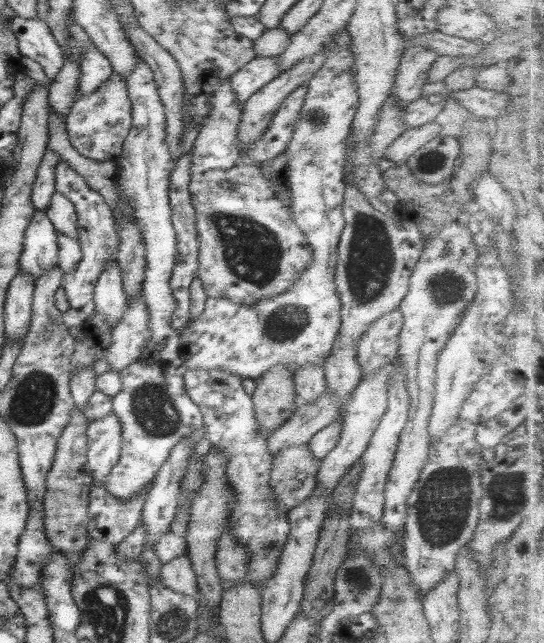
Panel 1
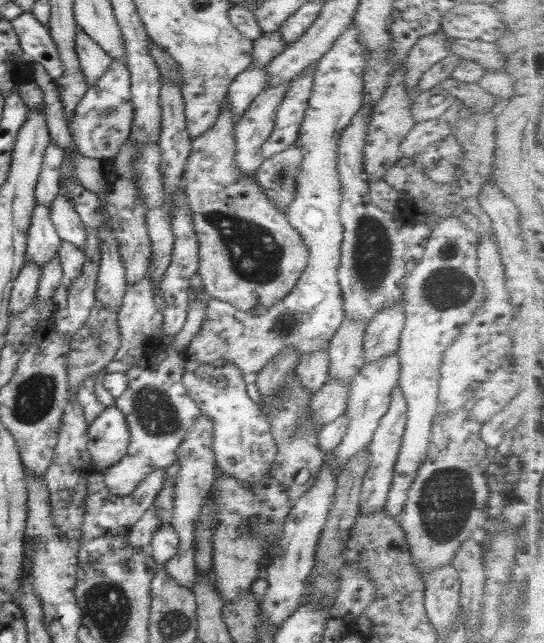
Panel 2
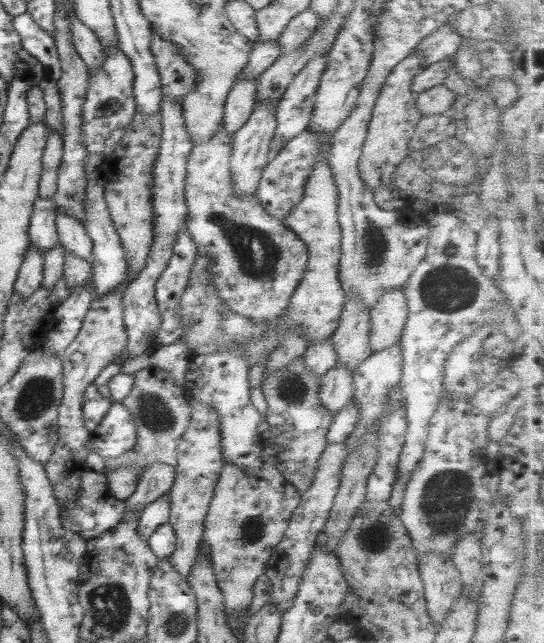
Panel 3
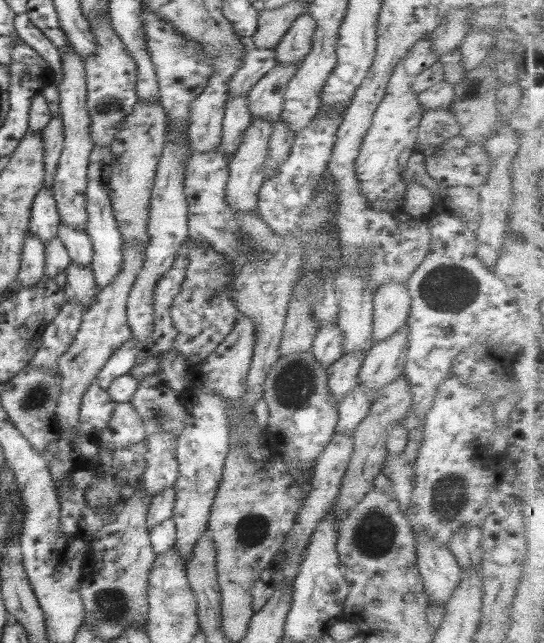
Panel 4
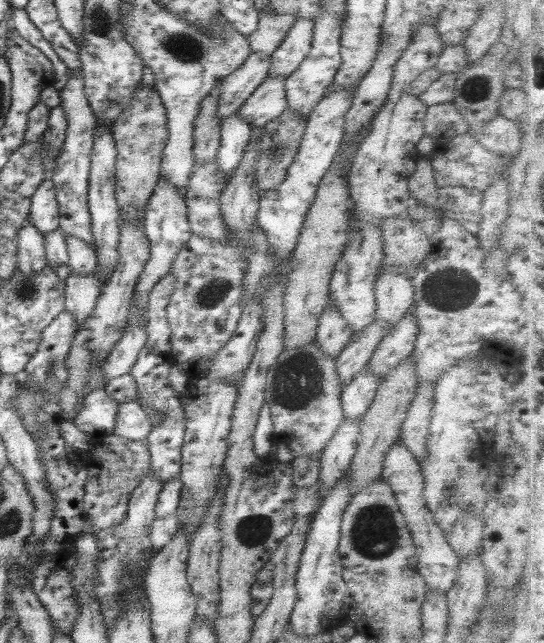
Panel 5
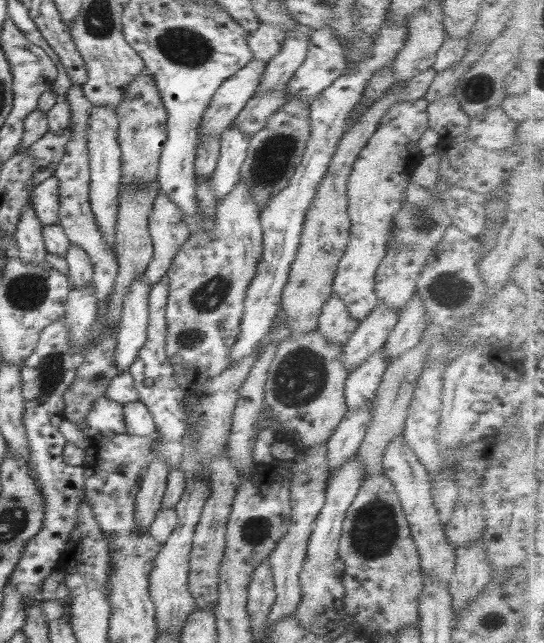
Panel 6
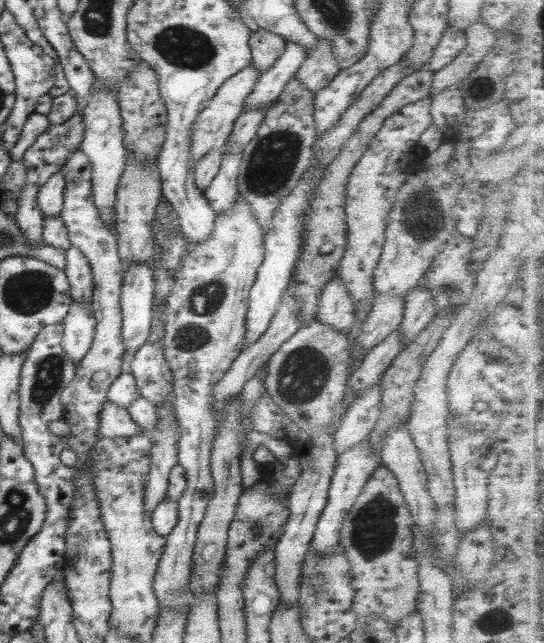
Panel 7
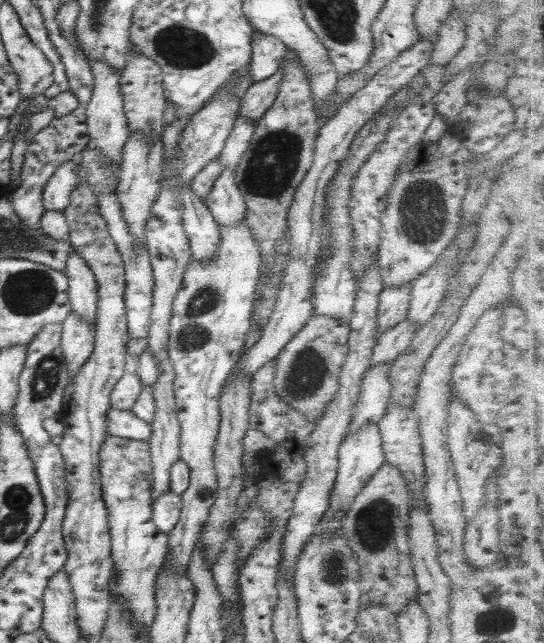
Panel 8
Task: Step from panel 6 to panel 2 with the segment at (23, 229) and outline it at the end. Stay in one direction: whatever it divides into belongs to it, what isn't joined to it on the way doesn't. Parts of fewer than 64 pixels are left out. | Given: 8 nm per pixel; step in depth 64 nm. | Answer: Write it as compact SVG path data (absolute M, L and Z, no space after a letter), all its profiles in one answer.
M25 263L20 269L18 276L14 279L11 295L9 298L10 314L24 312L29 304L33 304L33 299L37 296L36 291L41 279L42 266L36 263Z

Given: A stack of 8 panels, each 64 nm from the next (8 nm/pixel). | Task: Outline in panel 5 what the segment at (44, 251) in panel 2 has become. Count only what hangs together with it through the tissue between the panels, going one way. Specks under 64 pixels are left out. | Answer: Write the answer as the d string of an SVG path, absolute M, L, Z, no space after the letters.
M47 177L31 198L29 218L43 235L59 229L59 204L55 196L54 183Z

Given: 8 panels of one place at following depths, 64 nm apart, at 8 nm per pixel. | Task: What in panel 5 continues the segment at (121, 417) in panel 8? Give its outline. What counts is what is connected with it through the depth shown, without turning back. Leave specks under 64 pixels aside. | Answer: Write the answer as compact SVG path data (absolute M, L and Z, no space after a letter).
M104 389L94 390L83 399L83 409L75 416L73 423L86 435L105 436L115 427L119 402L110 399Z

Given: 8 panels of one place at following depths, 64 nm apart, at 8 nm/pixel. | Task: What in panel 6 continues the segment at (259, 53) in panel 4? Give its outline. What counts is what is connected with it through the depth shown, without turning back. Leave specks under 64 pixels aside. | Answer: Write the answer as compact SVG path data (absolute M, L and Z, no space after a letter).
M254 57L234 76L220 84L198 123L196 149L212 138L220 142L222 133L234 124L236 116L255 94L265 68L265 62Z

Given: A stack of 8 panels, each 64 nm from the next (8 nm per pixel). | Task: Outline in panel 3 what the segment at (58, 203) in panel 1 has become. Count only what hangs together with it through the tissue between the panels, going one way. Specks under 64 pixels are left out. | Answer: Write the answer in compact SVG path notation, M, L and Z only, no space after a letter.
M56 205L55 225L61 246L76 258L92 263L93 243L81 221Z

